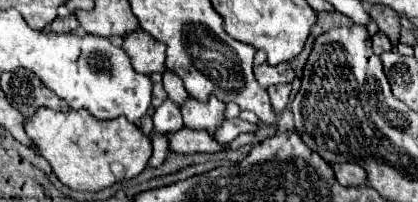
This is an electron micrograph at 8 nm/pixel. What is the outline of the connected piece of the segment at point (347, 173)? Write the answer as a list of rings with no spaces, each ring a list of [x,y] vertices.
[[[342,162],[342,164],[330,164],[334,170],[336,180],[342,186],[362,186],[366,184],[366,172],[354,164],[354,162]]]

